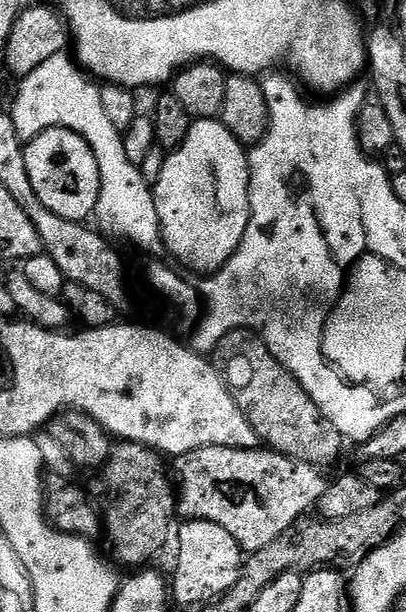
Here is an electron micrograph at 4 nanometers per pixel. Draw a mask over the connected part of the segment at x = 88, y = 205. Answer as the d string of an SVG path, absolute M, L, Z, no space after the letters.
M53 127L47 131L39 130L34 138L25 144L24 160L26 162L25 175L28 177L32 189L36 189L36 197L40 197L42 204L53 215L75 221L86 221L86 218L91 218L98 198L99 178L93 156L88 154L83 140L79 136L59 127Z

